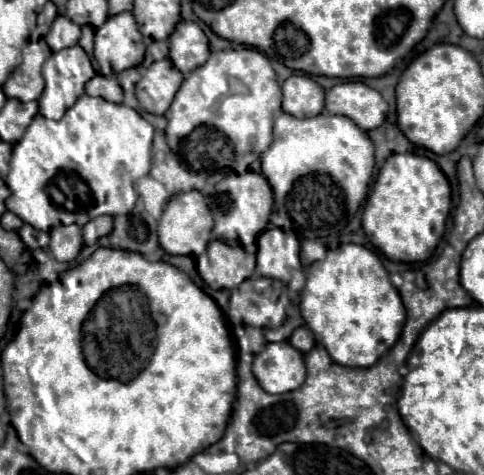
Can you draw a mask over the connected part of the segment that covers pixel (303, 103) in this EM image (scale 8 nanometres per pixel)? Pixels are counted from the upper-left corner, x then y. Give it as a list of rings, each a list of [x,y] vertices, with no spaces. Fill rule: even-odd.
[[[291,76],[283,84],[283,110],[295,118],[309,118],[323,112],[325,90],[309,76]]]

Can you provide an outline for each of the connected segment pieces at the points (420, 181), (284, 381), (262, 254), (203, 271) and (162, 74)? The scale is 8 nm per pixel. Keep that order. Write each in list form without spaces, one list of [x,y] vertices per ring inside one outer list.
[[[415,153],[393,154],[387,158],[369,192],[363,208],[363,230],[391,260],[425,260],[445,232],[449,217],[451,188],[441,168]]]
[[[289,342],[267,344],[265,350],[255,356],[253,374],[269,394],[291,392],[305,380],[303,354]]]
[[[267,228],[257,239],[256,270],[259,276],[275,278],[281,282],[289,282],[291,274],[301,267],[300,241],[293,231],[284,231],[281,228]]]
[[[219,240],[211,242],[207,251],[197,257],[197,269],[203,281],[215,290],[231,290],[249,278],[245,270],[245,252]]]
[[[169,58],[153,62],[143,80],[137,82],[137,100],[141,102],[141,108],[151,114],[165,114],[181,82],[183,74],[169,62]]]

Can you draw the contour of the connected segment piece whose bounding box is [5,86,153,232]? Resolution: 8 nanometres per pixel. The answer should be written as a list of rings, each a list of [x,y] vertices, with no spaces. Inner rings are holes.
[[[84,87],[81,98],[75,100],[73,108],[69,106],[61,120],[43,118],[38,108],[37,116],[27,126],[23,138],[13,146],[9,174],[5,178],[11,196],[5,204],[7,210],[15,212],[23,222],[37,230],[47,232],[57,226],[57,222],[63,224],[63,206],[55,206],[49,192],[45,190],[57,170],[77,172],[89,190],[93,190],[93,204],[71,212],[73,222],[83,226],[101,214],[117,216],[129,214],[133,210],[135,204],[131,202],[135,194],[127,192],[119,166],[129,170],[131,180],[147,176],[151,168],[153,126],[149,126],[149,122],[145,122],[133,108],[125,104],[113,104],[103,98],[87,96]]]

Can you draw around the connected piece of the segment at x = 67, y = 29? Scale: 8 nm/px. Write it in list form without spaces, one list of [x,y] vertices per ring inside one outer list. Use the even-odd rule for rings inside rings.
[[[57,16],[53,26],[51,26],[51,30],[49,30],[49,34],[45,36],[45,42],[49,44],[49,48],[53,52],[59,52],[63,48],[75,46],[79,36],[81,36],[81,28],[77,24],[73,24],[65,16]]]

